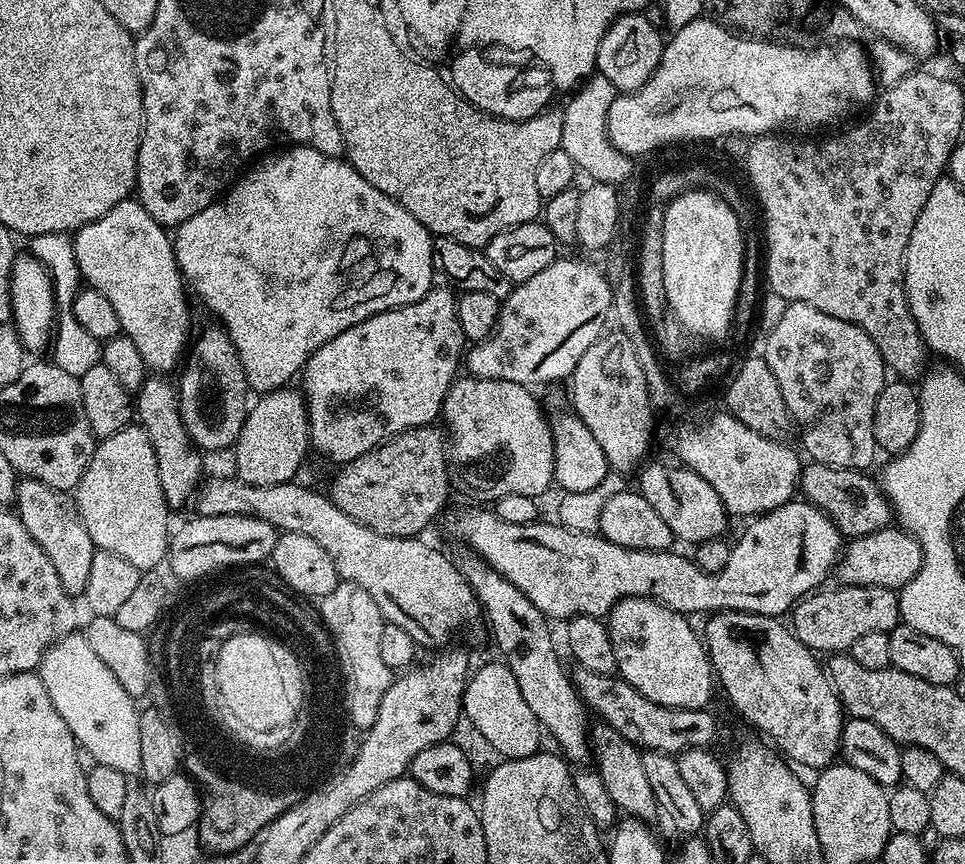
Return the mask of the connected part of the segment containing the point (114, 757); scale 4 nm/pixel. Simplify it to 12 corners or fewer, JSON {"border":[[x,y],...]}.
{"border":[[83,634],[38,675],[78,764],[139,773],[140,712]]}

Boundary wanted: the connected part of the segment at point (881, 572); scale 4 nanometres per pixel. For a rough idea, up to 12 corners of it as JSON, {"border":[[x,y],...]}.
{"border":[[899,526],[857,536],[839,583],[899,590],[920,572],[922,546]]}

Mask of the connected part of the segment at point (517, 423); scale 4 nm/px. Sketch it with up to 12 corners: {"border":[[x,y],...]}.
{"border":[[461,375],[444,399],[448,479],[472,502],[553,487],[531,387]]}

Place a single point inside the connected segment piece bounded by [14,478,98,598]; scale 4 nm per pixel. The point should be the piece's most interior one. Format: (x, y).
(51, 517)

